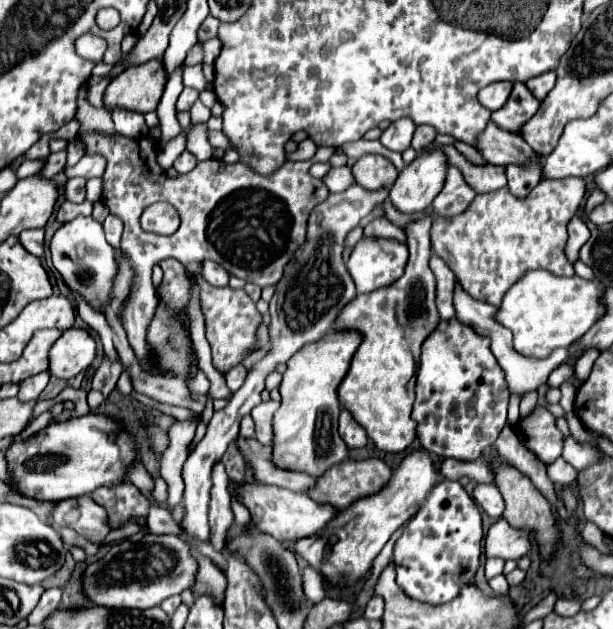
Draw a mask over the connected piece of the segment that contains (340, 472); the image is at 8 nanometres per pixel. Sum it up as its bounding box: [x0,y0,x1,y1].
[308,457,392,509]

